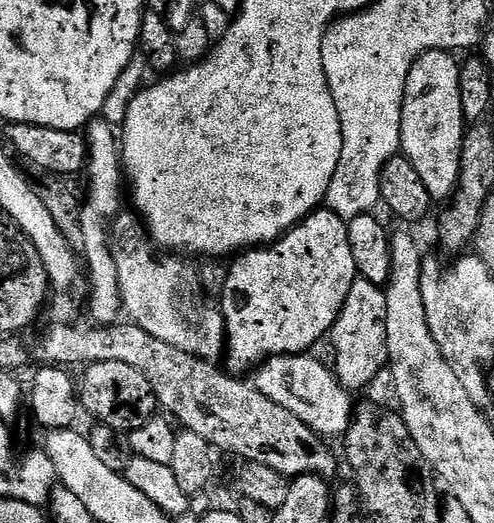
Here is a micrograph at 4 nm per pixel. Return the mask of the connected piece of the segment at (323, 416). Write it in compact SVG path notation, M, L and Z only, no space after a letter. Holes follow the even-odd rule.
M307 353L301 355L276 355L275 358L267 360L258 368L259 380L257 380L257 386L261 393L267 394L279 405L291 410L312 430L318 432L320 436L346 436L353 416L352 392L339 383L336 372L330 366L327 368L321 360L310 359L311 357ZM307 366L315 374L320 374L325 379L325 383L313 395L307 395L299 389L299 367Z

